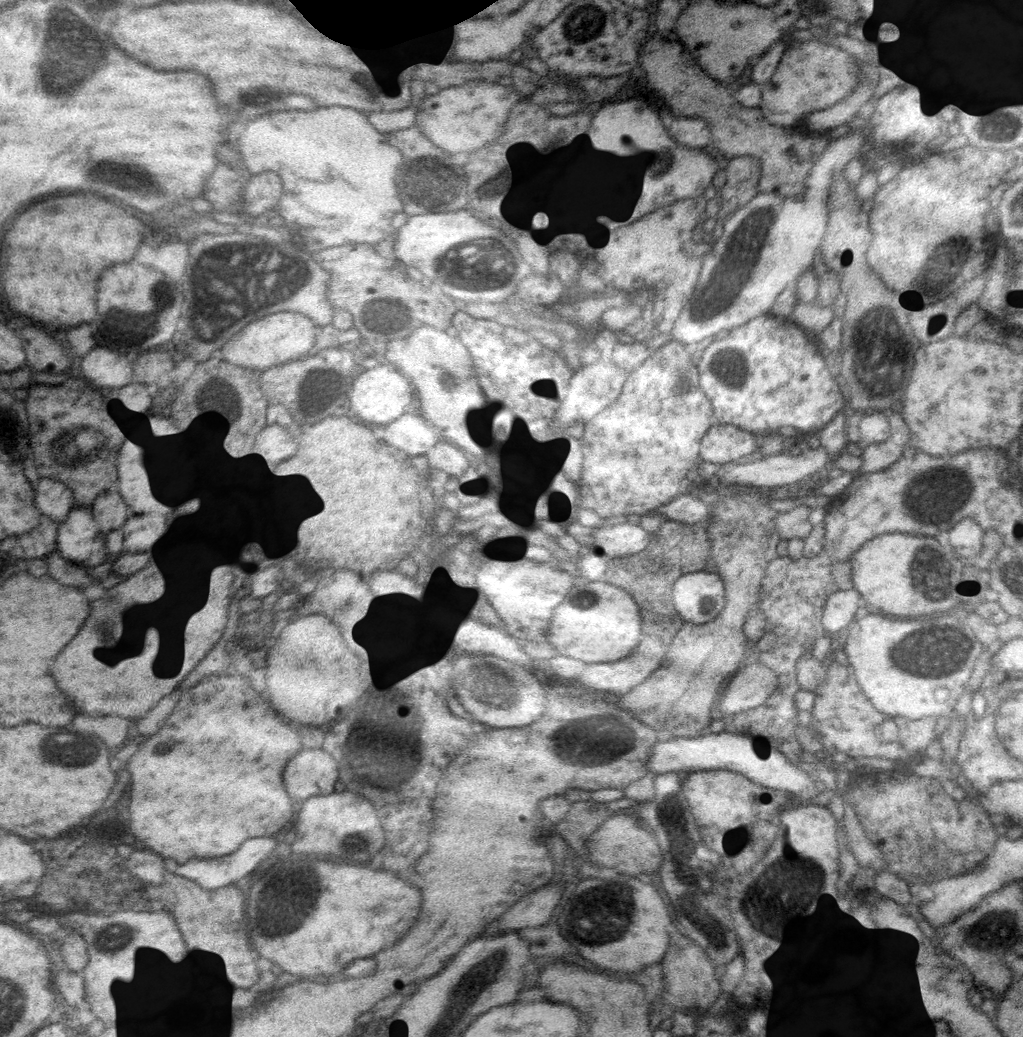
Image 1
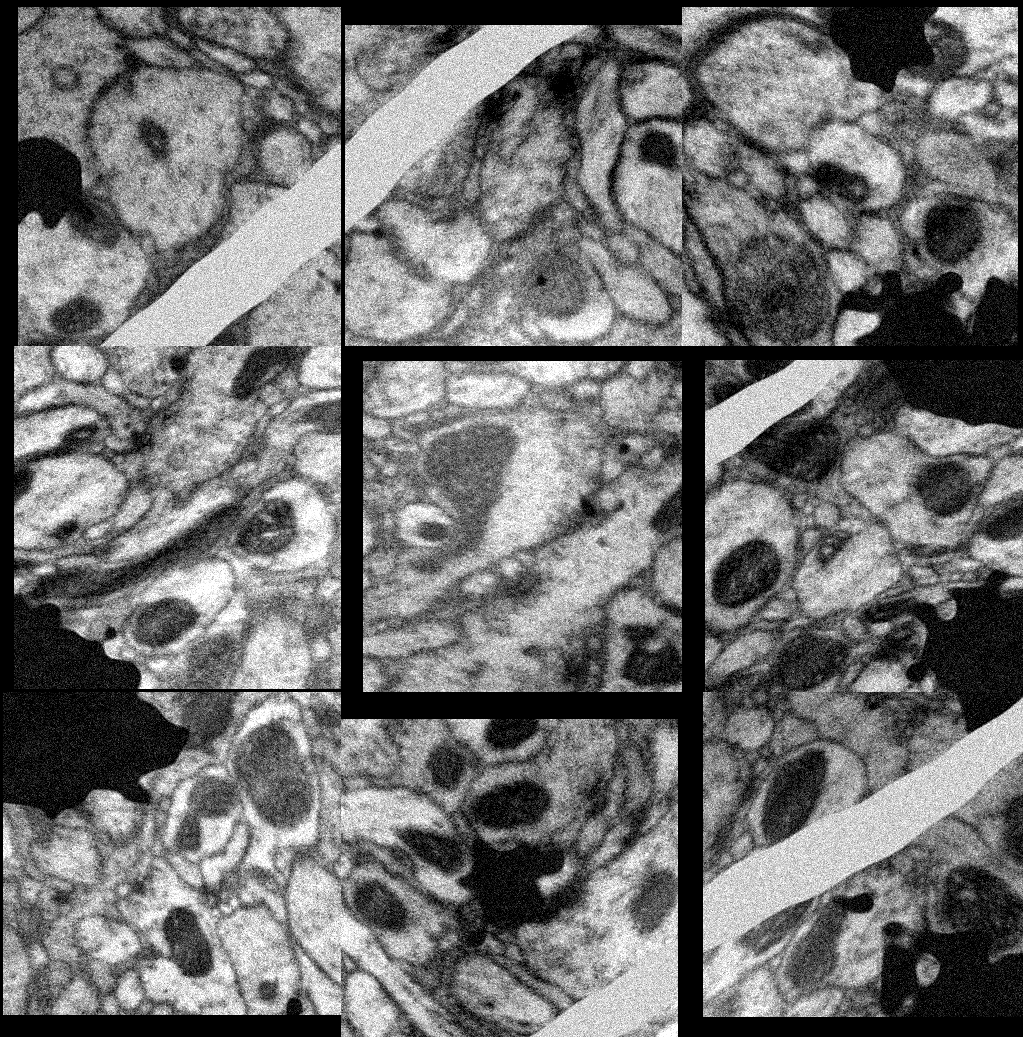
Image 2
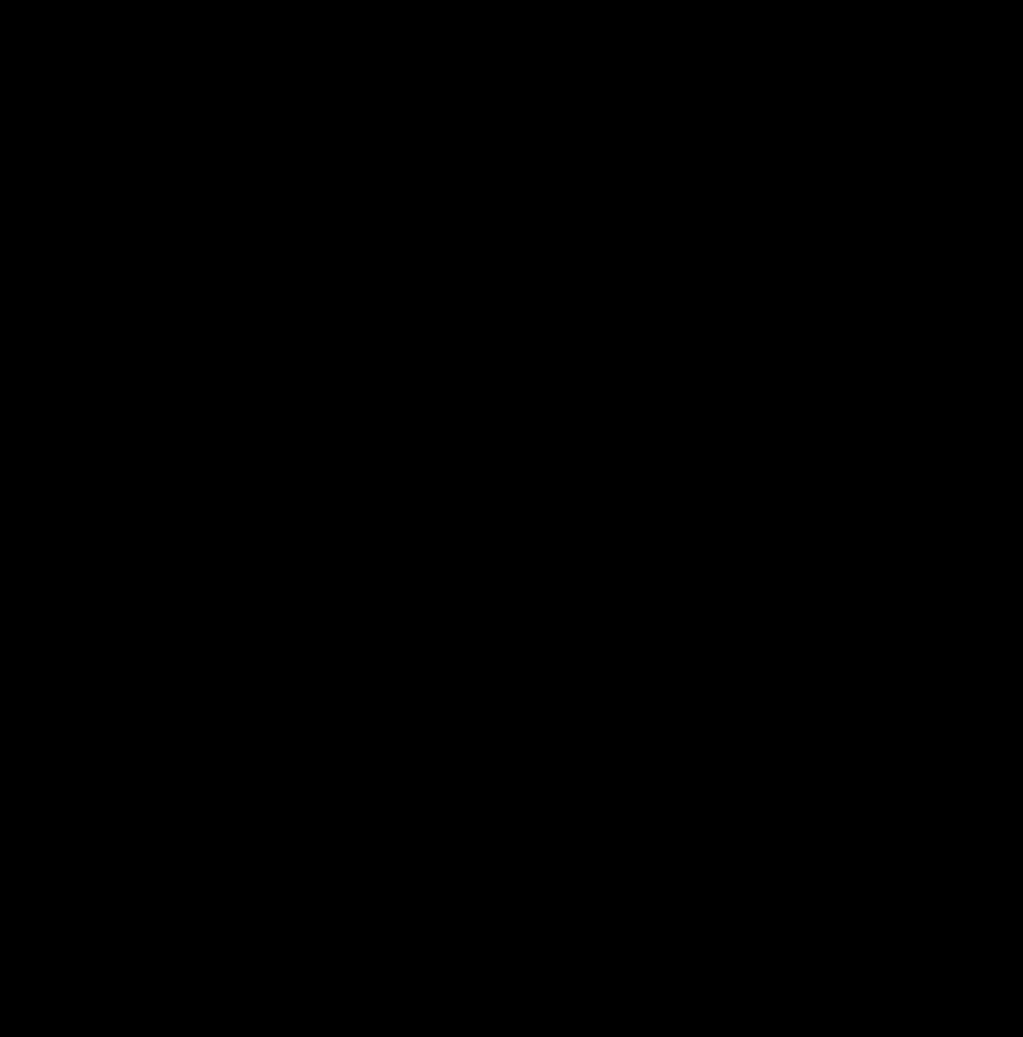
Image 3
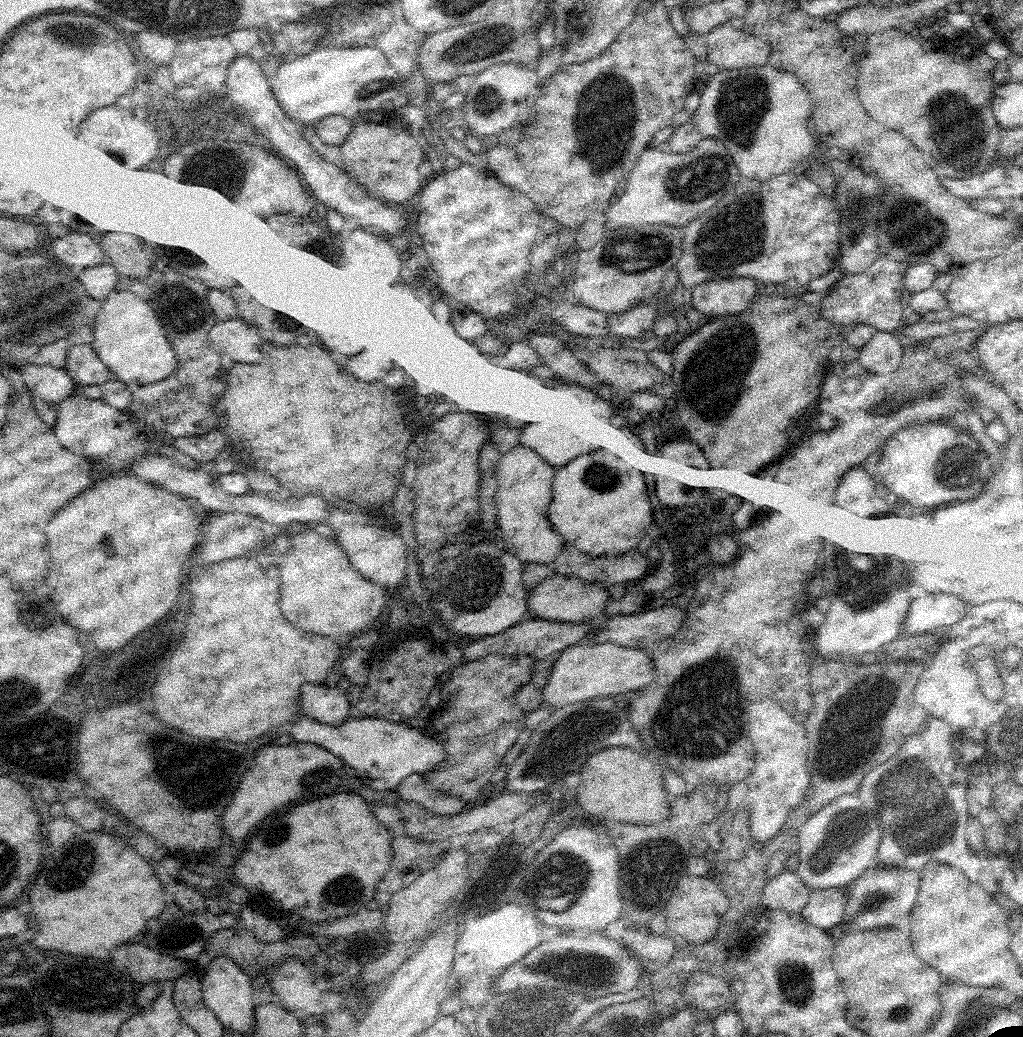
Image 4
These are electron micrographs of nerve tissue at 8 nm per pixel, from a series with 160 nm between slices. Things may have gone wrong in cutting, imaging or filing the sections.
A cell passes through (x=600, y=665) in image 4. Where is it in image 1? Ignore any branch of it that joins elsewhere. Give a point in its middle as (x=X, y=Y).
(x=764, y=765)

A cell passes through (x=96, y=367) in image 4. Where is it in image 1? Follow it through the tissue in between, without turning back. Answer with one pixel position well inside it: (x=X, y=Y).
(x=111, y=514)

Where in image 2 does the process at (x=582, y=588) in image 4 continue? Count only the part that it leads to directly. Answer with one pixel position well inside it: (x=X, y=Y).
(x=637, y=295)

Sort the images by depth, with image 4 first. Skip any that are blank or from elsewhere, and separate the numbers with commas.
4, 2, 1

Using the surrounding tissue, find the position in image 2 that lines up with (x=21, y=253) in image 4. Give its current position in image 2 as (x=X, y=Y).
(x=772, y=212)

